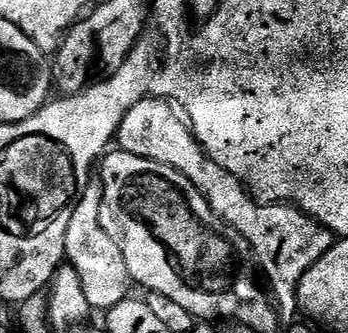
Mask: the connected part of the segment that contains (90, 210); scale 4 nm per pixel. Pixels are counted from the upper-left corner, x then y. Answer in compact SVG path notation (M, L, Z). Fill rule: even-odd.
M99 180L89 181L82 200L74 212L74 220L70 220L64 252L67 265L73 266L78 272L78 280L82 280L82 290L86 292L89 307L93 311L107 312L129 297L130 279L126 260L118 244L108 235L103 216L104 184Z

